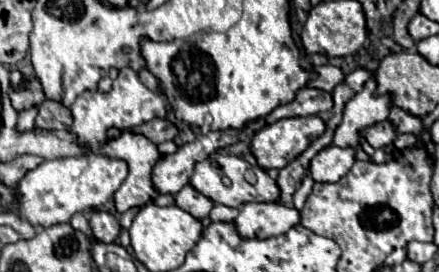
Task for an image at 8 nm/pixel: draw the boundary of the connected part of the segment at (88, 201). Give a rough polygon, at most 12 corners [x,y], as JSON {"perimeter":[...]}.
{"perimeter":[[105,155],[43,161],[17,185],[31,225],[99,209],[127,177]]}

